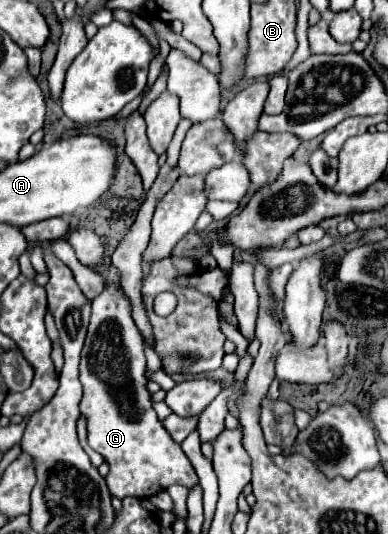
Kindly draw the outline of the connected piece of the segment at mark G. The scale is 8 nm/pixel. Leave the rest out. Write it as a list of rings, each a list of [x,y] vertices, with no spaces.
[[[106,287],[92,299],[92,315],[80,361],[80,383],[84,387],[80,411],[88,419],[88,443],[110,465],[106,485],[114,497],[134,495],[148,499],[174,483],[188,489],[198,483],[188,457],[164,429],[152,407],[152,393],[146,389],[142,337],[132,321],[128,299],[112,287]]]

